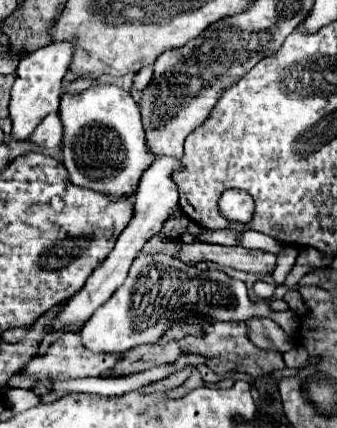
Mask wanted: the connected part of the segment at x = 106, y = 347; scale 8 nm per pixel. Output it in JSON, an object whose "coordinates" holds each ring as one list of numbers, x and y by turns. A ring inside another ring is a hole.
{"coordinates":[[163,253,137,255,125,283,111,295,111,299,105,305,97,309,97,313,93,313,93,317,81,329,81,341,93,353,123,353,143,343,157,343,157,339,165,333,171,321,177,321,189,315,209,315,219,321,247,321,253,315,275,317,265,303,253,305,253,301,247,297,247,287,243,281,237,281,225,275,223,271,213,271,213,269,199,271,195,265,185,265,183,261,177,261,177,257,163,255]]}

